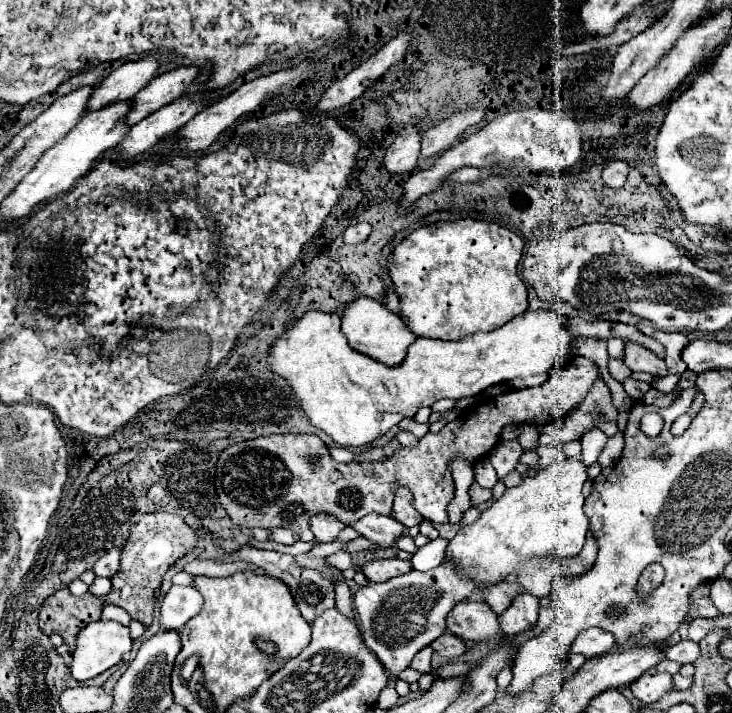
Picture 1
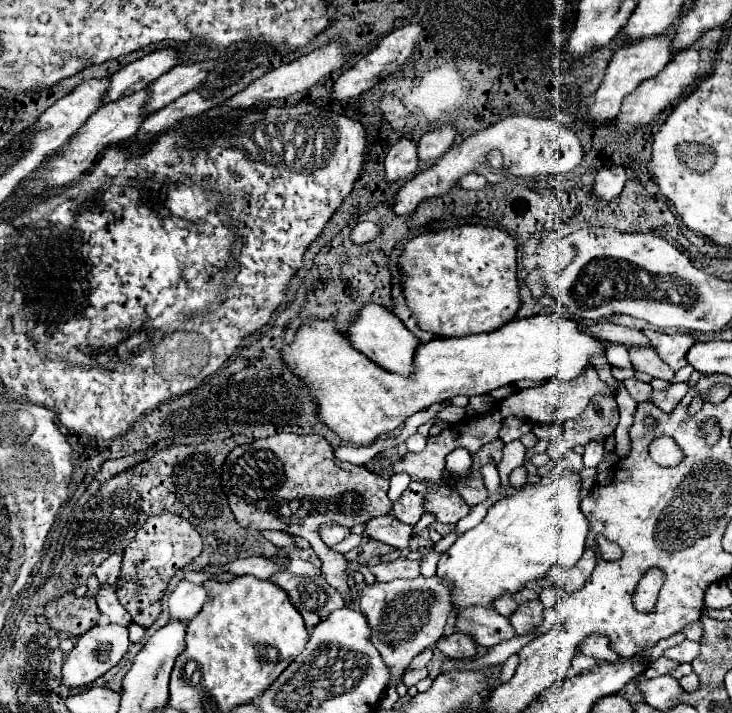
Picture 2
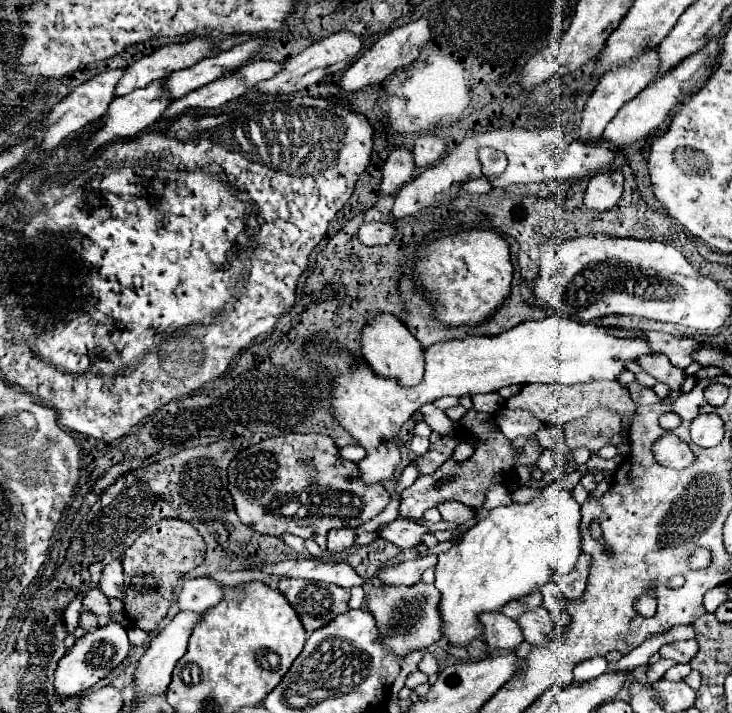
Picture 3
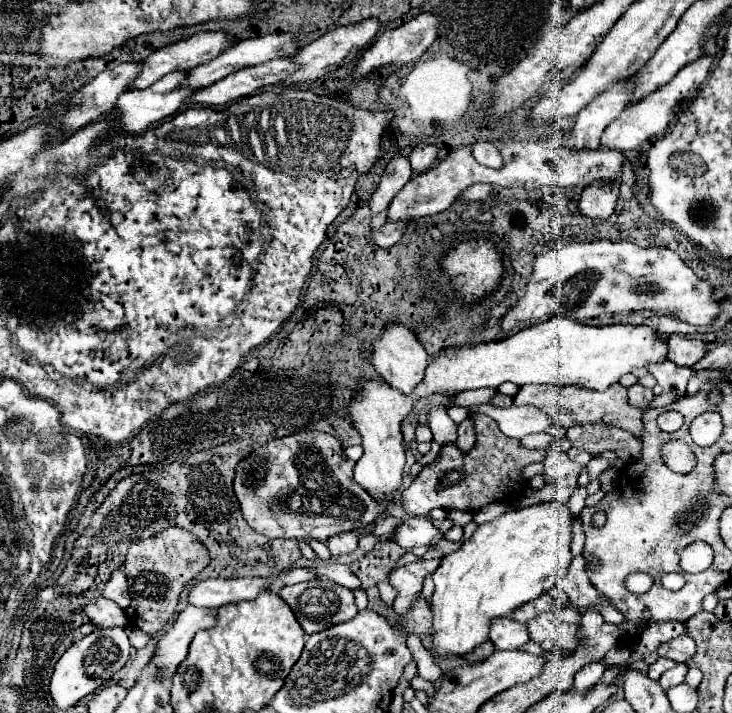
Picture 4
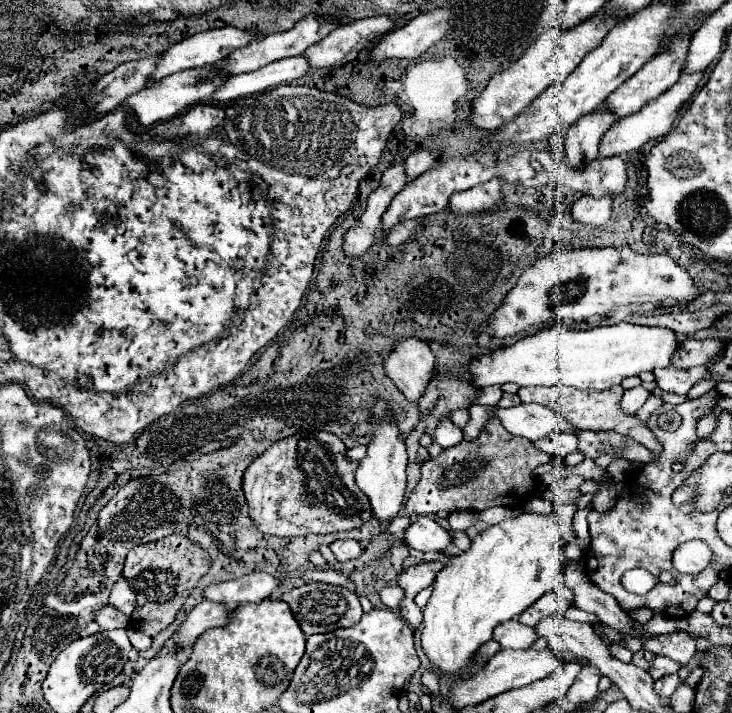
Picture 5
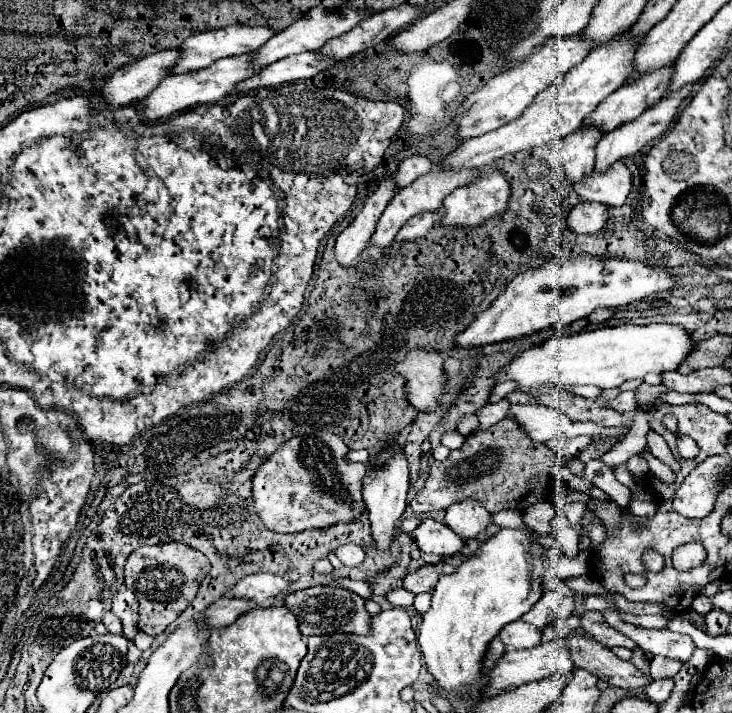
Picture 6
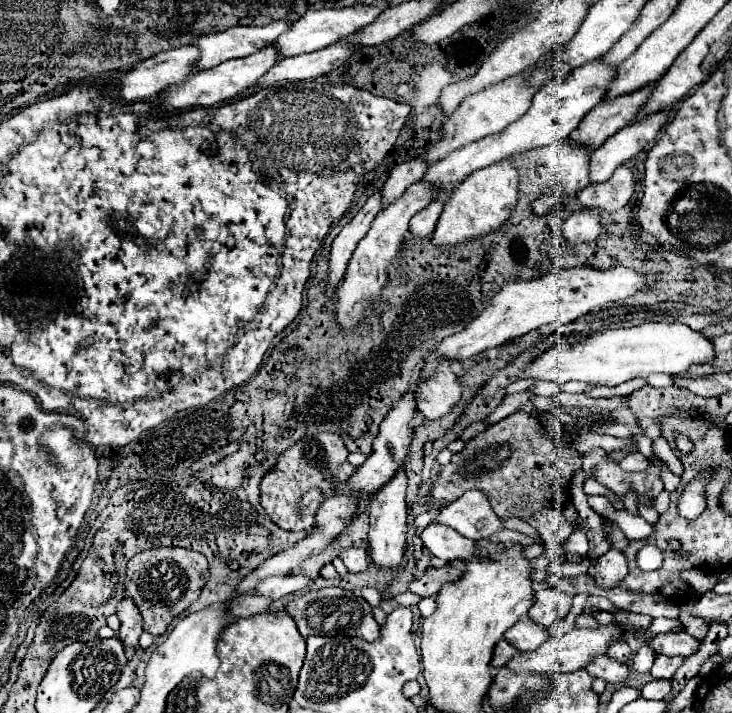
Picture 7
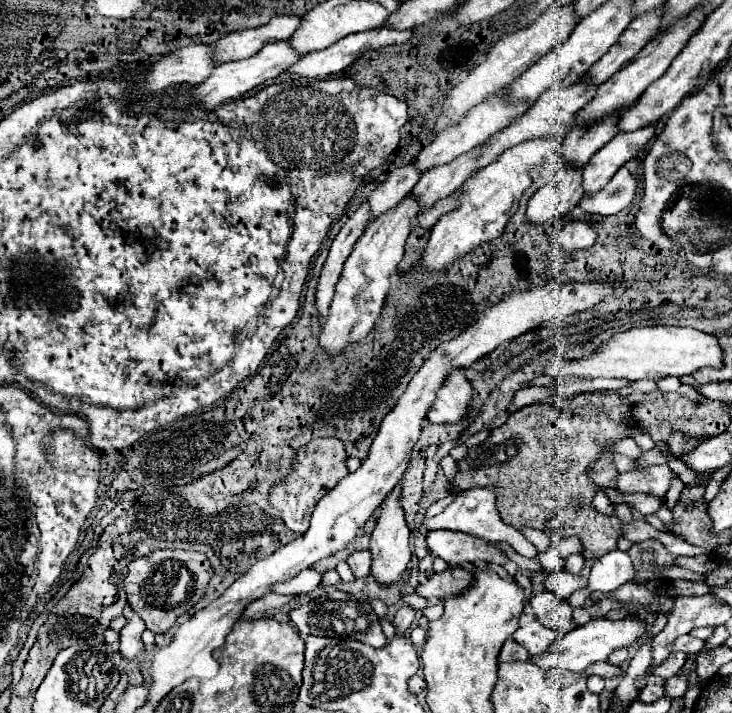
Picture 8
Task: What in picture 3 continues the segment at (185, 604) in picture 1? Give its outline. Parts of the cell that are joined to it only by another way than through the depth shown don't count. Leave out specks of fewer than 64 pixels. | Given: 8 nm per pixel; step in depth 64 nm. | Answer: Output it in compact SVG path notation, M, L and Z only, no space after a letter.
M194 578L186 580L180 594L178 594L178 606L180 610L192 610L192 612L206 612L208 608L216 606L220 600L224 600L226 584L216 582L212 578Z

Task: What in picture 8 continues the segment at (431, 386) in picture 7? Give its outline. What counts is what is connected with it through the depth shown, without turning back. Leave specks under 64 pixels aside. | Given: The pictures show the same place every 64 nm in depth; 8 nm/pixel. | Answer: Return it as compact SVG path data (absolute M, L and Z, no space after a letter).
M450 372L436 404L432 406L428 420L434 424L458 424L470 412L472 402L472 386L466 376L458 372Z

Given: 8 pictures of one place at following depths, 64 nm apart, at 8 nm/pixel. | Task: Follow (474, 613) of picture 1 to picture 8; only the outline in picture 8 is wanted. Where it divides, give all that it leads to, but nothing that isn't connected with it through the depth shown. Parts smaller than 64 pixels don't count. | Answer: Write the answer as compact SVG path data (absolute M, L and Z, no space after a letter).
M520 614L518 630L512 634L512 638L522 644L532 656L542 656L544 652L548 652L550 644L558 640L558 636L550 628L540 624L534 614Z

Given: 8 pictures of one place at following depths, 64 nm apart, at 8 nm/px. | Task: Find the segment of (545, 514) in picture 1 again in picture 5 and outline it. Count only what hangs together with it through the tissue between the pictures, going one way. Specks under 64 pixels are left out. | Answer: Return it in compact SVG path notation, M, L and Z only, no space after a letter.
M520 514L518 518L504 520L490 526L486 532L472 540L468 552L454 556L450 564L438 572L434 582L434 592L424 608L424 628L422 628L422 650L430 660L434 670L456 678L474 662L474 654L482 644L492 638L498 624L520 616L528 606L532 606L544 592L554 590L564 584L564 554L562 554L562 534L558 530L558 514Z

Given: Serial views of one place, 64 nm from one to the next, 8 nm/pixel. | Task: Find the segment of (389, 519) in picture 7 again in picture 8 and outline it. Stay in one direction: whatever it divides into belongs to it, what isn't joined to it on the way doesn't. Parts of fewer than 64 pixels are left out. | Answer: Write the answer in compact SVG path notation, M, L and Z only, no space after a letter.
M396 486L392 490L392 496L388 496L388 500L380 506L380 516L376 520L376 528L374 528L372 536L370 536L372 576L382 586L402 582L404 576L406 576L406 570L410 568L410 560L412 560L412 552L410 552L410 546L408 546L410 530L408 530L408 526L404 522L404 514L402 514L402 508L398 504L398 496L400 496L400 486Z

